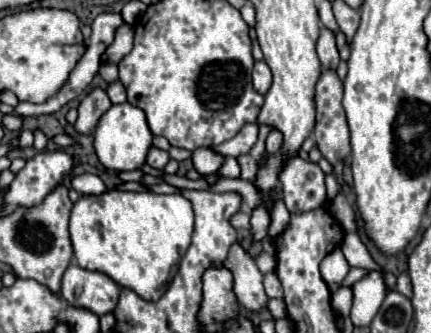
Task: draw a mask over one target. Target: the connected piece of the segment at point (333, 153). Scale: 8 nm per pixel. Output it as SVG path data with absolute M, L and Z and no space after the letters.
M322 71L318 79L314 135L322 155L332 165L350 155L350 133L342 109L342 81L336 71Z

